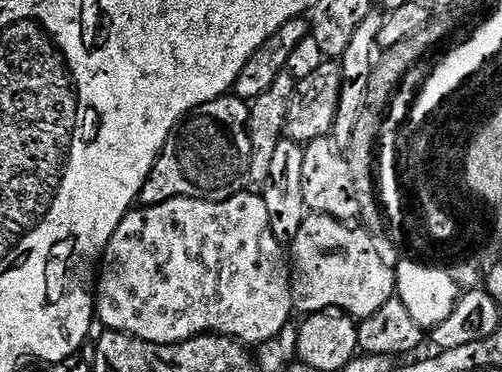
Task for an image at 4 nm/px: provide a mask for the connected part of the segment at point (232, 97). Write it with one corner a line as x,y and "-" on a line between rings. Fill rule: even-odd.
222,94
202,103
167,138
141,188
139,201
154,205
176,195
213,197
239,185
249,173
252,156
250,113
249,103
235,94

